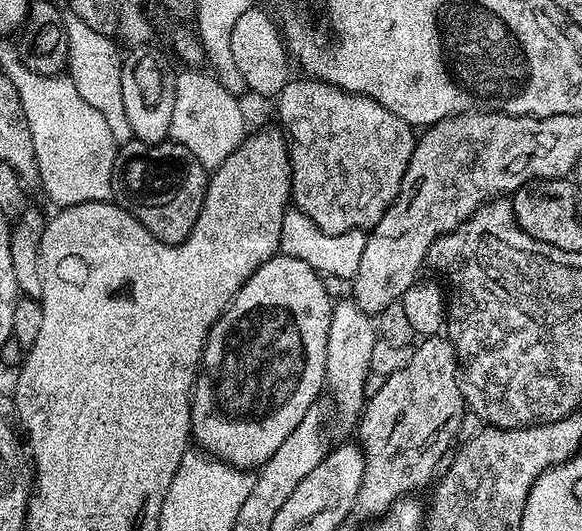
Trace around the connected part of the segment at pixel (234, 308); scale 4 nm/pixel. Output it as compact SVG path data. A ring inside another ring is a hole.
M275 255L269 261L264 262L244 282L241 289L235 293L233 301L222 310L222 314L218 316L217 321L215 321L213 327L210 329L209 335L206 336L206 346L202 349L202 360L190 399L192 437L195 442L199 441L203 445L199 446L207 454L225 461L227 465L233 465L236 469L253 470L255 467L265 463L274 454L276 447L280 447L280 443L284 443L284 439L288 439L288 435L298 426L300 419L304 419L304 415L309 411L310 406L315 404L317 397L314 396L321 389L324 389L326 340L328 339L330 310L332 308L332 300L330 301L330 297L326 294L326 289L322 284L324 284L323 278L315 269L308 267L308 263L304 263L295 257Z

